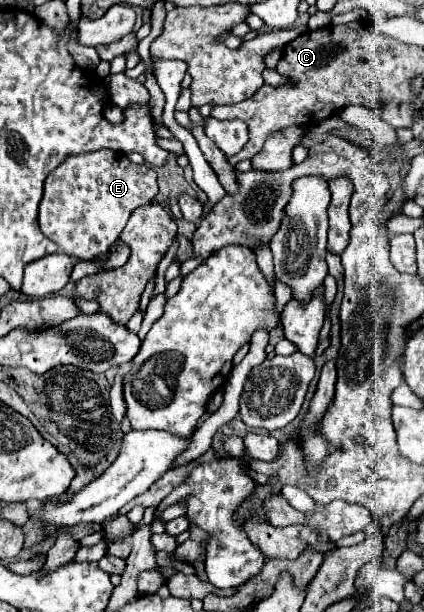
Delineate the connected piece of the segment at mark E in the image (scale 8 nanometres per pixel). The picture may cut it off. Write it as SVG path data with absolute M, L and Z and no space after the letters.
M111 149L67 157L45 179L45 191L39 205L39 227L57 247L75 257L93 261L125 229L131 213L153 201L157 195L157 173L147 165L135 165Z

